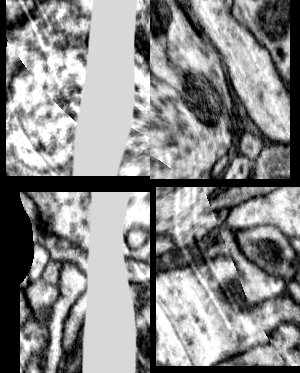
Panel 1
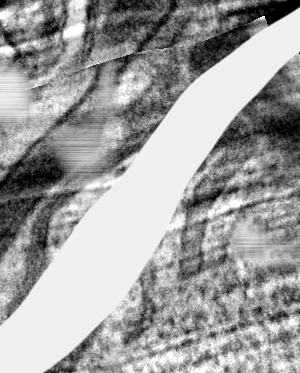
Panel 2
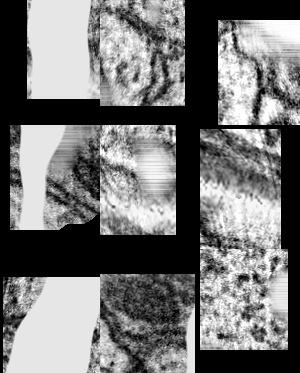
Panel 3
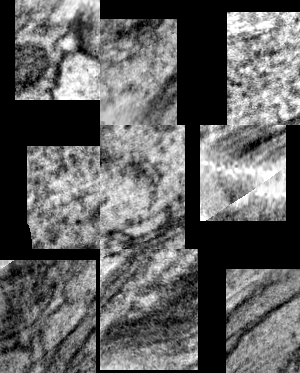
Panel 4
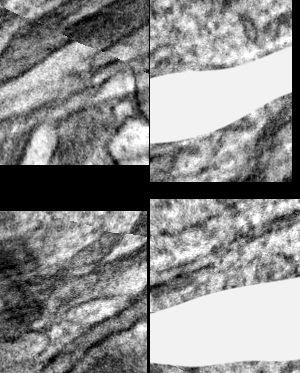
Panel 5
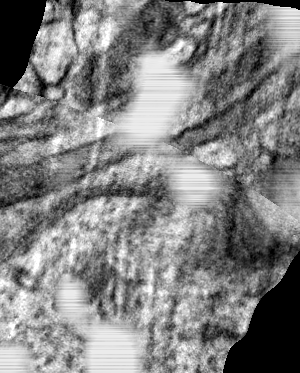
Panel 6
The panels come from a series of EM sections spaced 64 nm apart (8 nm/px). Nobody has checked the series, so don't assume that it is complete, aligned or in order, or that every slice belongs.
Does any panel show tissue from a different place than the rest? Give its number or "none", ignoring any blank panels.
1

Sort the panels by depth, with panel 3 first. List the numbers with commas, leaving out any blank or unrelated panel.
3, 2, 5, 6, 4

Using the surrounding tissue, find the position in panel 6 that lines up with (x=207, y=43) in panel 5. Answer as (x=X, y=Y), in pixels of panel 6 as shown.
(x=24, y=314)

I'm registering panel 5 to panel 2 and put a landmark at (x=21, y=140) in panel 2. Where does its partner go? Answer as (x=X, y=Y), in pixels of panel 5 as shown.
(x=76, y=54)

